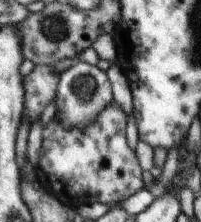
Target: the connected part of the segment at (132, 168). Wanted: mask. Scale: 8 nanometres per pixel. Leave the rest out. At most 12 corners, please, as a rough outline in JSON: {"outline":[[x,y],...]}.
{"outline":[[112,100],[42,130],[38,178],[110,206],[145,188]]}

